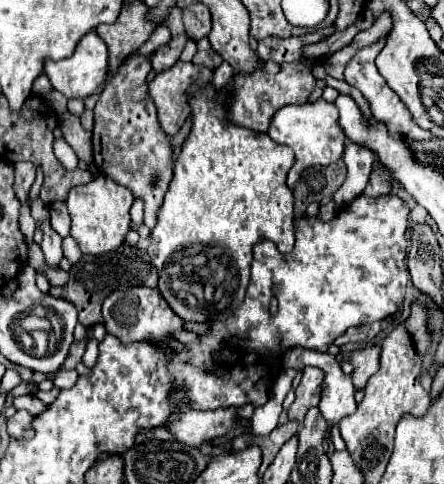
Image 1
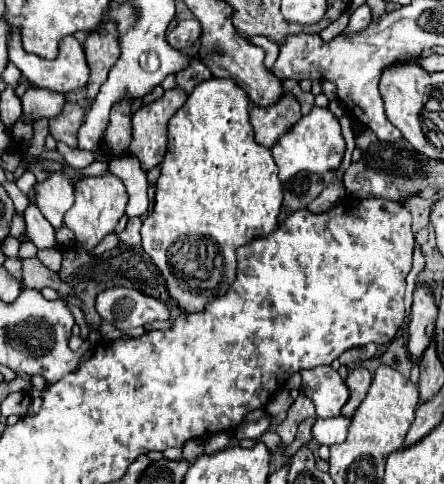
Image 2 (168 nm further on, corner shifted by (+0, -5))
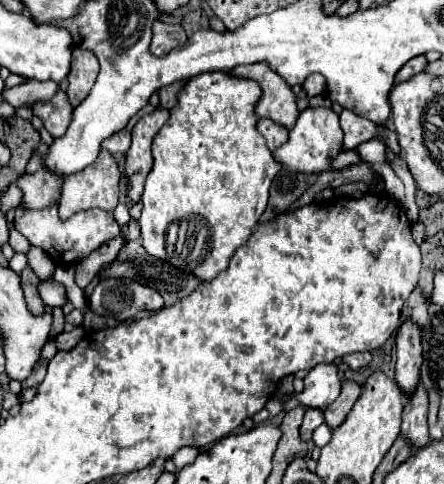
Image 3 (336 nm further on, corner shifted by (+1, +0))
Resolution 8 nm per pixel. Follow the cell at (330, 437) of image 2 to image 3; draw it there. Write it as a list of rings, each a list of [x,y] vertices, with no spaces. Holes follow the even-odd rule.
[[[322,424],[322,426],[318,426],[318,428],[314,430],[312,442],[314,442],[314,446],[324,448],[324,446],[330,442],[330,438],[332,438],[332,430],[330,430],[326,424]]]

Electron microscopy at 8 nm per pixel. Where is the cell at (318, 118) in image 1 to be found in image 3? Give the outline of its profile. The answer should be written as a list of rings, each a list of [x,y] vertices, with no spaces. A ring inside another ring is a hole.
[[[306,108],[300,112],[294,128],[290,130],[290,140],[274,152],[274,158],[290,170],[298,172],[324,172],[330,168],[332,158],[342,150],[342,128],[338,124],[338,114],[332,108]]]

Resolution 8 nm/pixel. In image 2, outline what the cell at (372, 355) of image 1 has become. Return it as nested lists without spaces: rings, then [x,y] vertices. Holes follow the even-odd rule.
[[[357,367],[353,371],[349,371],[349,377],[347,377],[347,387],[349,387],[349,401],[345,403],[345,407],[341,409],[343,415],[351,417],[355,413],[355,409],[359,407],[359,403],[365,399],[367,395],[367,389],[371,385],[371,373],[363,367]]]

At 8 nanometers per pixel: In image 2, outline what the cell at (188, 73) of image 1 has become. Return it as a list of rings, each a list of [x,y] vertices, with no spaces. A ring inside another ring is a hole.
[[[175,87],[165,91],[161,99],[147,103],[135,111],[131,155],[135,155],[141,161],[143,171],[149,171],[151,167],[163,161],[169,143],[169,119],[185,101],[187,93],[181,87]]]

